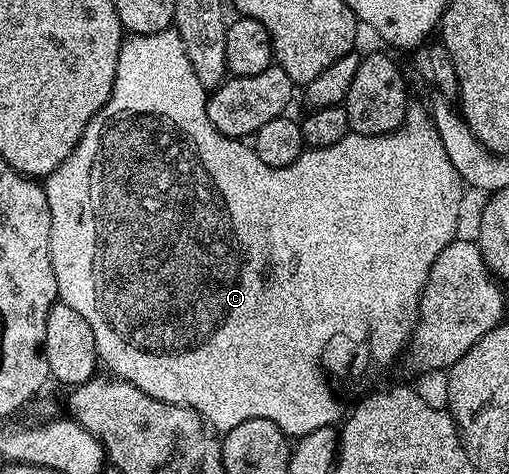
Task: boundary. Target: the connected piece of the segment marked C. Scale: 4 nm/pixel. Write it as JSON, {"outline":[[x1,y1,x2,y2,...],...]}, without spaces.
{"outline":[[171,29,160,33,152,33,151,35,130,35,123,42,118,54,112,93,108,97,108,101,94,114,92,121,88,121,88,125,84,129,76,149,72,149,70,156,51,175,45,176,44,179,50,220,52,221,50,260,52,261,52,269,58,286,58,299,72,309,76,309,76,313,80,313,80,317,84,317,84,321,88,321,89,327,92,328,92,337,96,337,99,360,104,364,104,367,110,370,107,372,111,376,123,379,125,383,136,385,136,389,140,389,153,399,159,399,172,405,192,408,201,419,206,420,207,424,215,432,225,433,231,431,236,429,236,425,241,425,243,421,252,421,253,419,272,421,287,437,301,437,312,433,312,429,334,427,343,418,344,410,342,411,342,403,338,400,337,393,334,392,333,381,335,382,335,380,332,378,331,372,327,371,320,361,322,347,326,347,326,339,358,339,358,343,362,343,362,351,374,351,374,359,382,359,382,363,386,368,391,366,391,363,386,360,386,355,391,355,394,360,397,360,403,354,404,348,400,346,400,339,394,339,394,337,400,335,402,329,408,329,408,325,404,327,404,321,408,323,410,319,412,321,418,320,420,297,422,296,424,285,428,281,428,273,432,269,432,261,436,261,436,257,440,257,440,249,444,249,444,245,451,243,459,234,458,218,462,215,464,184,461,177,456,173,456,169,452,166,452,161,448,161,448,153,444,153,444,145,440,145,440,135,436,133,434,122,430,120,429,110,425,106,407,106,406,119,401,127,393,131,391,135,355,135,351,133,345,135,340,141,336,141,336,145,311,147,303,150,302,155,296,157,296,161,292,165,273,167,272,165,264,165,264,161,260,161,260,157,256,157,253,146,249,142,230,139,227,135,215,129,212,121,208,121,208,113,206,112,207,98,208,89,204,85,200,85,200,77,196,77,196,69,192,69,192,61,188,61,188,53,184,49,184,41,178,36,177,30]]}

